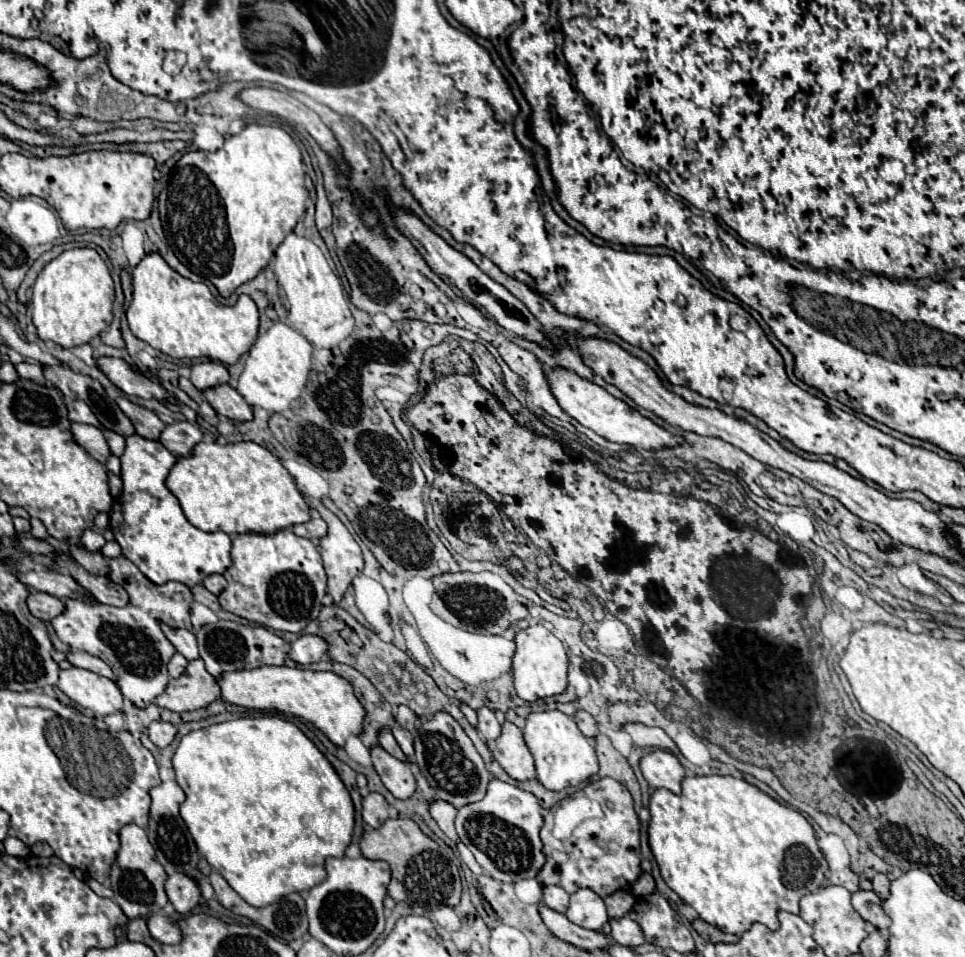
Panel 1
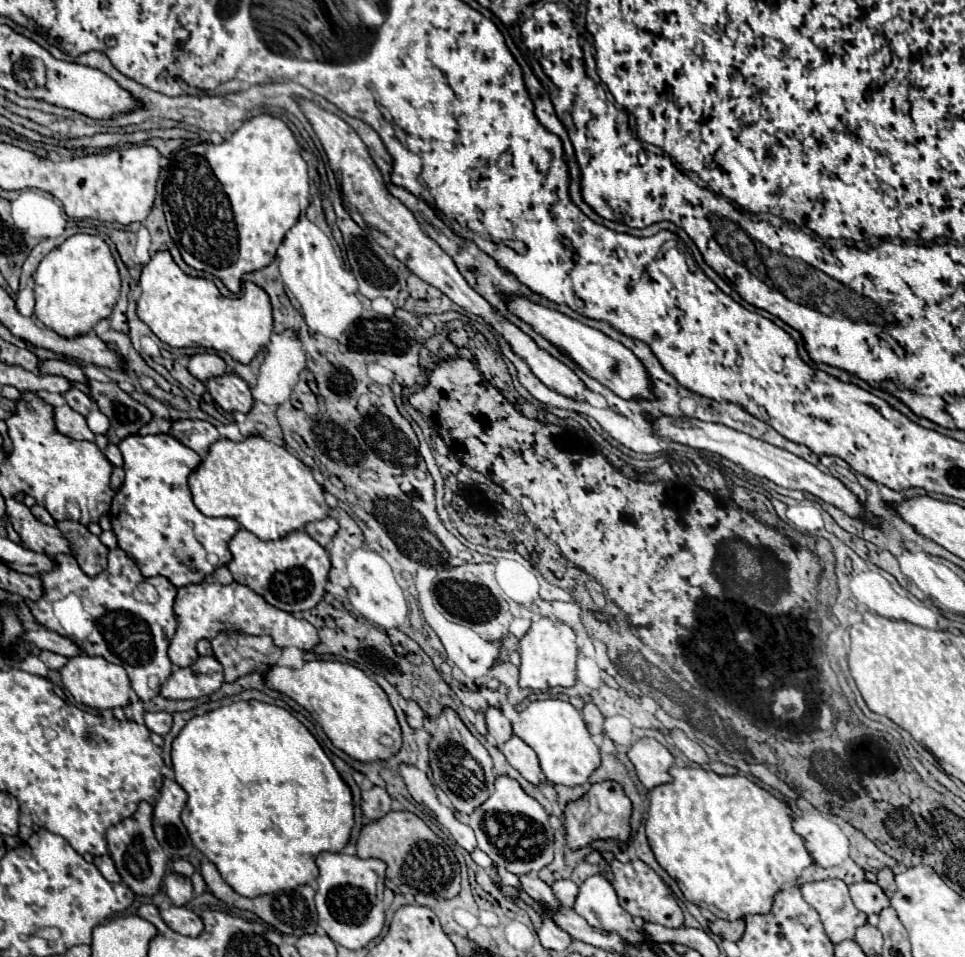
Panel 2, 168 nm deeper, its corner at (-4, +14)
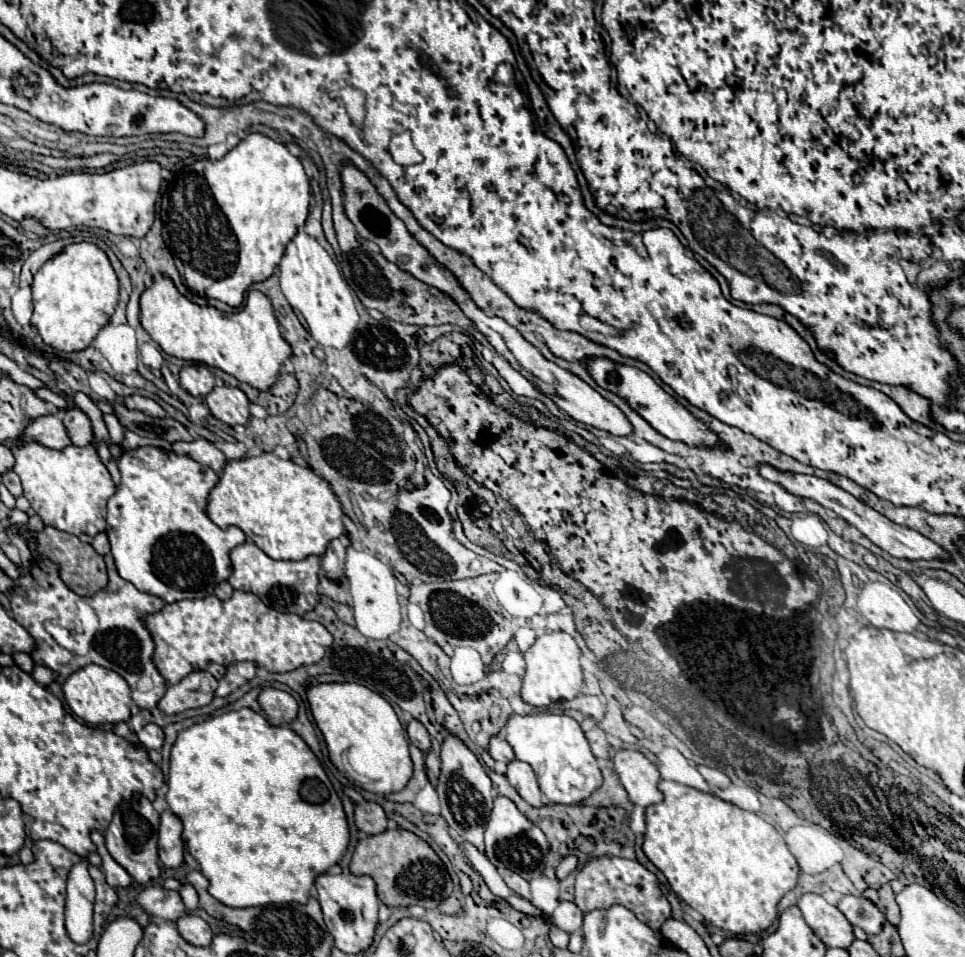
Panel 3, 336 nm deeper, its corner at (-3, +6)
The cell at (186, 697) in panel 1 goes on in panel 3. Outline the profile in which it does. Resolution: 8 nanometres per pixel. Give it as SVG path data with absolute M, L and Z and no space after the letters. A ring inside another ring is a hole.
M195 671L177 685L169 685L157 707L167 715L175 715L193 707L203 707L211 703L211 699L215 697L215 689L217 679L209 671Z

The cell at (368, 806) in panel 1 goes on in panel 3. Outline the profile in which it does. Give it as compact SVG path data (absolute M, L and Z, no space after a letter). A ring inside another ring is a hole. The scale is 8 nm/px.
M367 801L355 807L355 825L367 835L377 835L387 829L387 815L381 809L381 805Z

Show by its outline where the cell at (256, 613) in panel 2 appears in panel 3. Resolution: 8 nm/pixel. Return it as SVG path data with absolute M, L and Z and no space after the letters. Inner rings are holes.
M233 591L229 601L219 601L215 595L207 595L203 599L175 601L171 605L165 605L157 613L143 615L141 621L155 641L153 663L169 685L179 683L183 677L187 677L193 671L199 671L199 669L205 671L209 663L231 665L239 661L251 661L251 663L257 663L257 667L263 667L271 673L295 671L303 665L317 663L327 651L327 647L333 643L331 633L321 623L307 621L293 613L279 613L263 605L263 601L259 601L259 597L255 597L253 593L243 593L243 591Z

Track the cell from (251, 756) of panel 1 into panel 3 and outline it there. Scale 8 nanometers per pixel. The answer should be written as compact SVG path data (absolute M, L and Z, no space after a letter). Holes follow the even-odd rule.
M239 709L239 711L229 711L225 715L209 717L207 721L191 725L189 729L181 731L171 749L167 787L169 787L169 791L167 791L169 809L183 823L184 862L189 867L201 871L209 879L209 883L211 883L209 893L227 907L259 907L259 905L271 905L271 903L279 903L279 905L301 903L301 905L305 905L309 899L309 889L315 883L315 877L325 873L331 865L339 863L349 845L349 827L347 827L341 799L337 797L329 777L325 775L325 771L323 771L321 763L317 761L317 757L313 755L313 751L289 727L273 727L265 721L265 717L261 713L255 713L251 709Z

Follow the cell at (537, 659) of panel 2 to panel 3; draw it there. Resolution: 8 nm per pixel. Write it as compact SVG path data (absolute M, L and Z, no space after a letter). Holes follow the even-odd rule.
M555 631L541 635L535 641L535 645L525 653L527 673L523 677L523 689L521 689L523 701L535 707L547 707L549 703L577 697L583 689L583 671L579 657L581 657L581 649L569 633Z

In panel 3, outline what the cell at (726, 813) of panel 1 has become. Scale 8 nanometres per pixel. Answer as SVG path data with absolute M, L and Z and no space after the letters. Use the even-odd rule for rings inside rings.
M659 781L659 791L663 793L663 801L645 809L647 833L643 851L649 861L667 877L679 899L701 913L713 927L737 937L767 931L777 919L777 903L797 885L799 877L799 865L787 849L783 835L759 815L693 787L675 781Z

